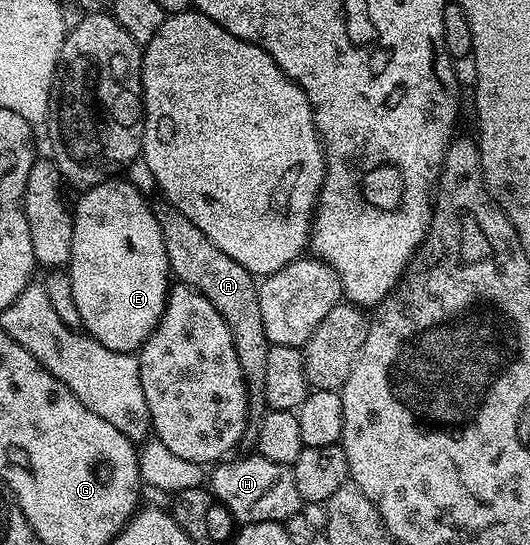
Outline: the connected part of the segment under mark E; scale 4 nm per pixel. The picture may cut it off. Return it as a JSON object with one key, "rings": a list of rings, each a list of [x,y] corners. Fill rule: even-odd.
{"rings":[[[111,180],[101,182],[92,187],[91,190],[81,191],[82,198],[77,203],[73,203],[74,227],[72,228],[72,256],[68,273],[72,280],[72,297],[76,299],[76,308],[80,311],[81,329],[90,337],[95,338],[104,348],[112,348],[112,352],[124,352],[125,354],[134,354],[138,352],[149,336],[156,329],[162,314],[165,312],[166,298],[169,296],[172,287],[172,275],[168,256],[164,252],[164,236],[160,236],[160,224],[154,215],[154,207],[148,201],[147,195],[138,191],[131,182],[127,180]]]}

